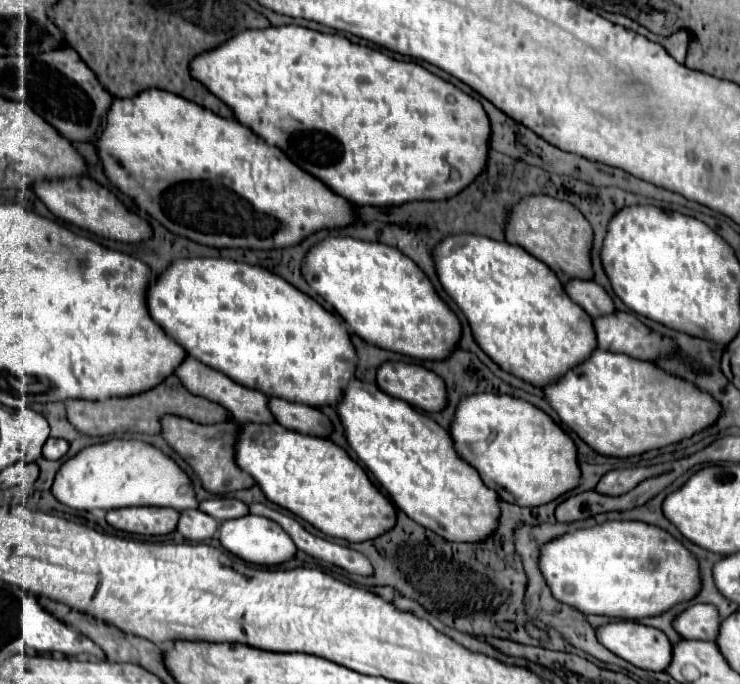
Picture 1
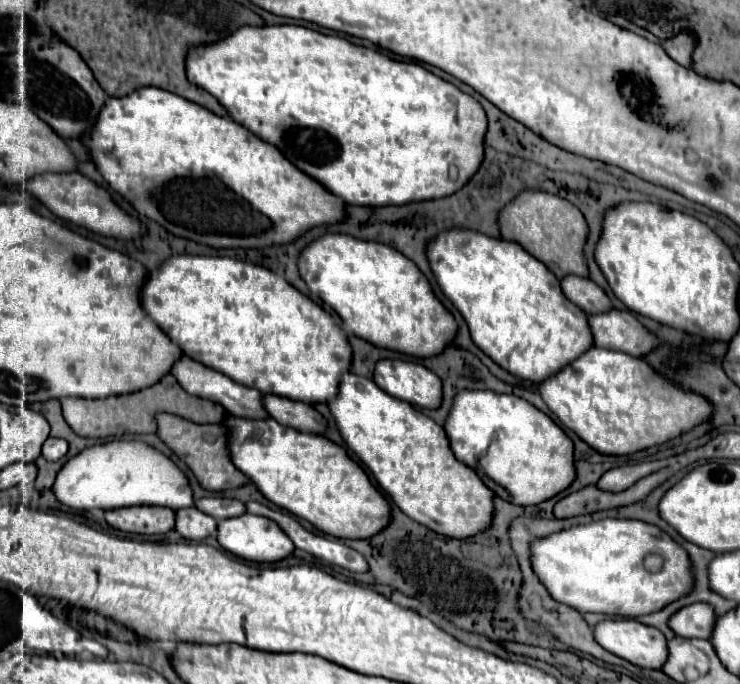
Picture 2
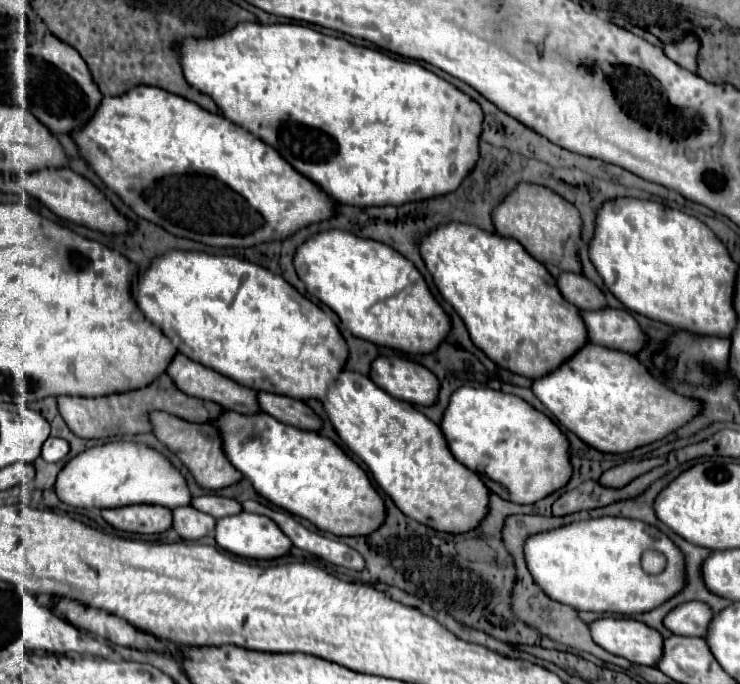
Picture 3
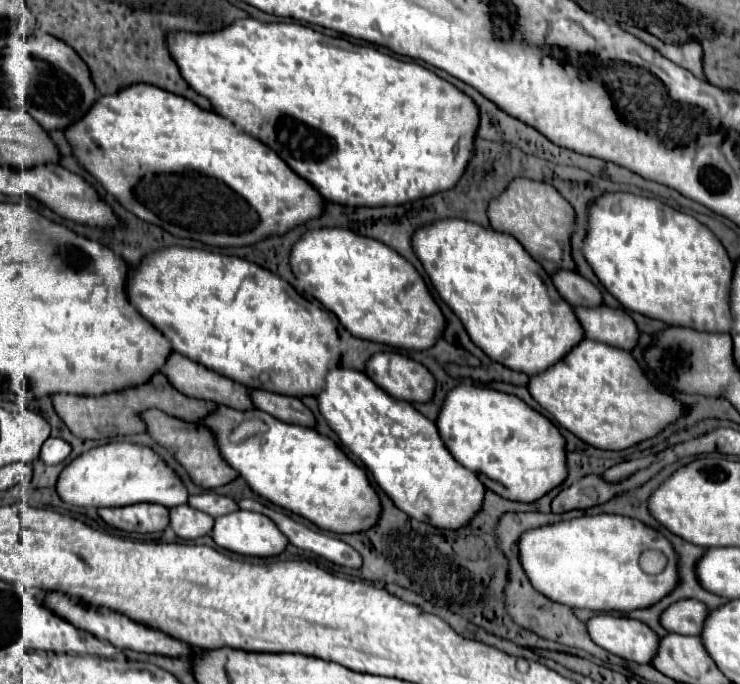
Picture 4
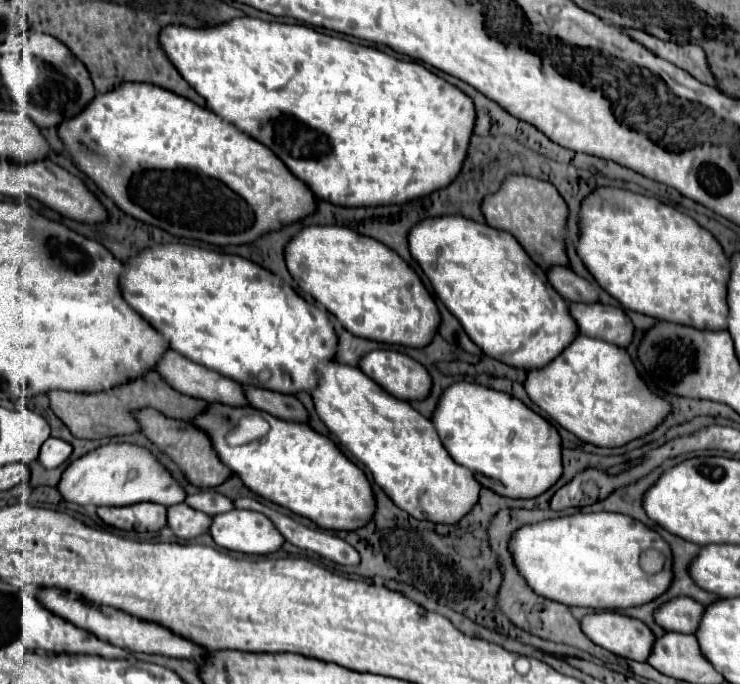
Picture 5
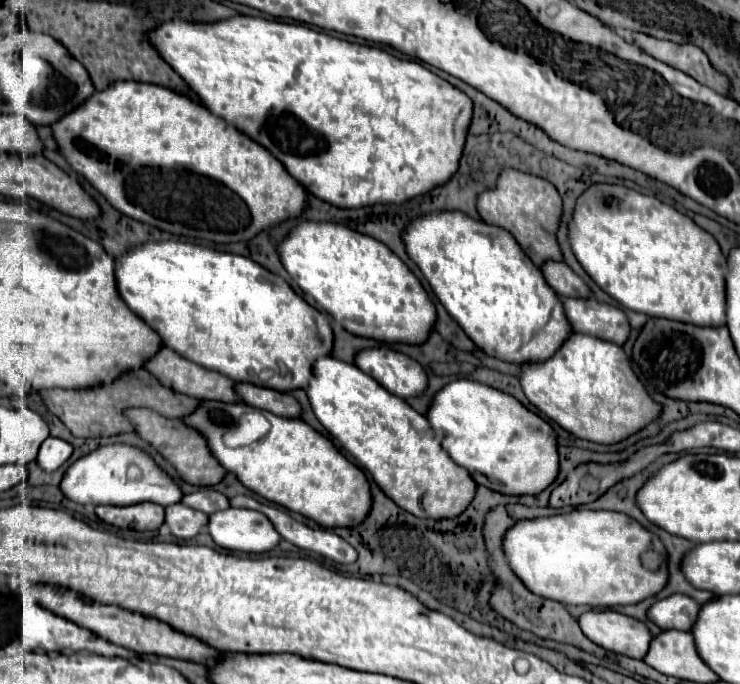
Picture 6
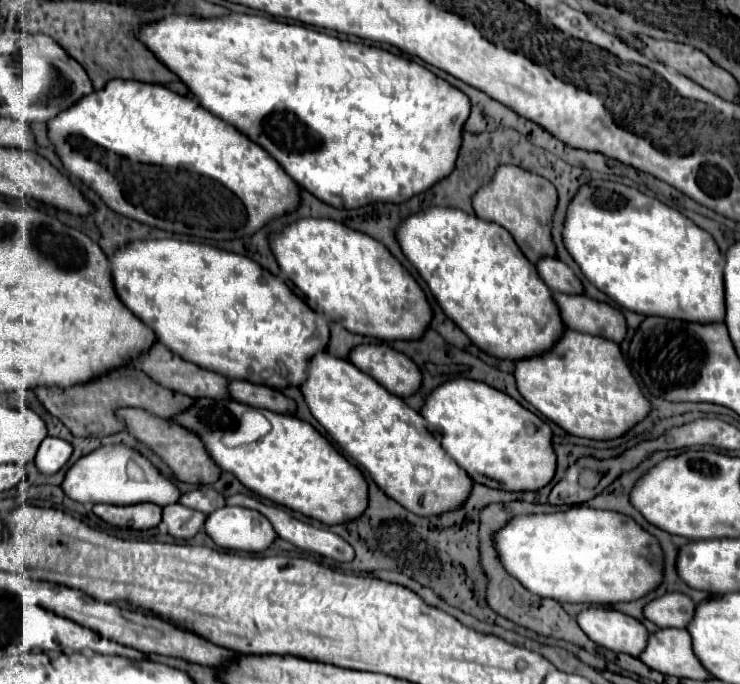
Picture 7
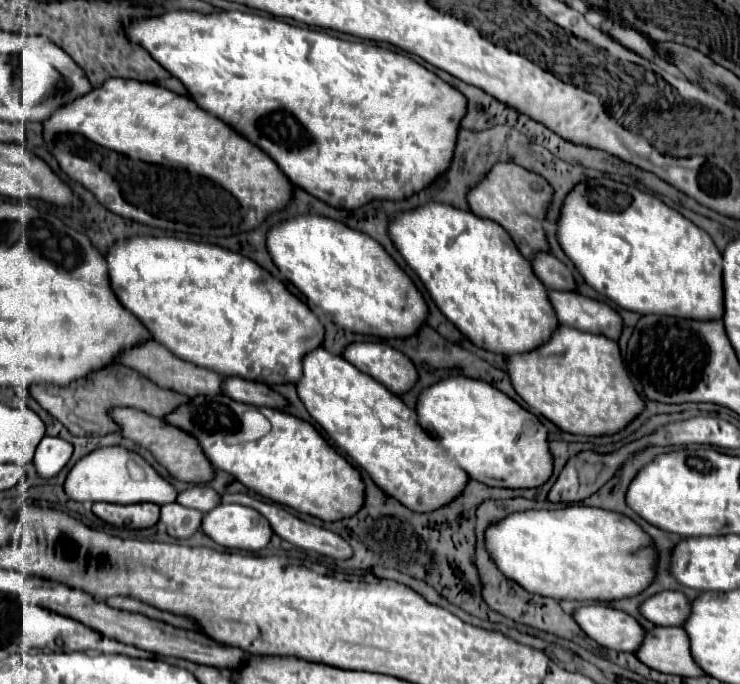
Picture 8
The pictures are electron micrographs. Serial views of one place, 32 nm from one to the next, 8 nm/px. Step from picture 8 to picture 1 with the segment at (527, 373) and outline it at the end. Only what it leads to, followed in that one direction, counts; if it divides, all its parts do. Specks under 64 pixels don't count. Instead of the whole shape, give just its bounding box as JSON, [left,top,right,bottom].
[544,350,722,458]

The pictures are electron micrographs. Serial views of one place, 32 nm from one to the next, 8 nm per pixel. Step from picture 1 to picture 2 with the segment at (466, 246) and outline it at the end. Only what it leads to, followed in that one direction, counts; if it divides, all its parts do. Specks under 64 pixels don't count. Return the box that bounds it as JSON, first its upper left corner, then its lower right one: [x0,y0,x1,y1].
[426,228,594,384]

